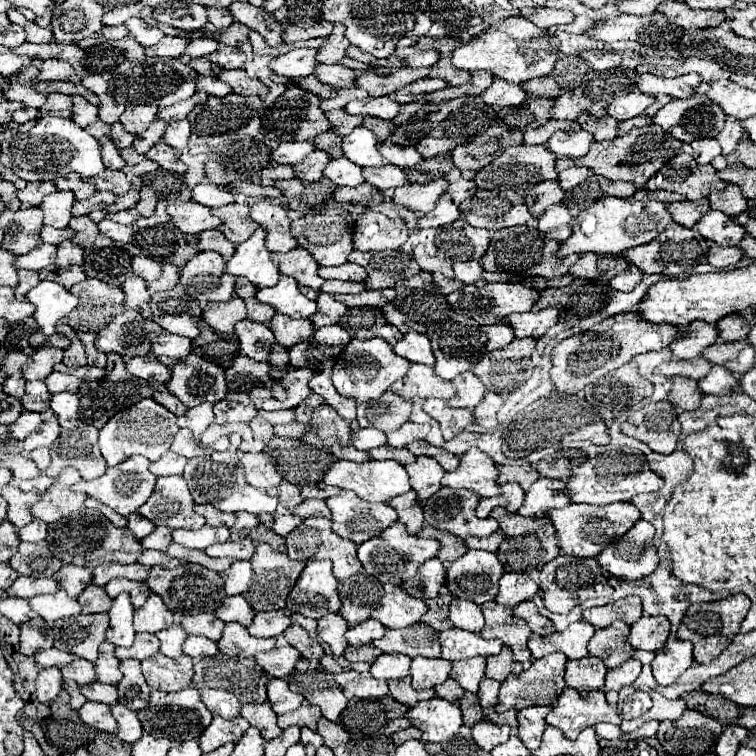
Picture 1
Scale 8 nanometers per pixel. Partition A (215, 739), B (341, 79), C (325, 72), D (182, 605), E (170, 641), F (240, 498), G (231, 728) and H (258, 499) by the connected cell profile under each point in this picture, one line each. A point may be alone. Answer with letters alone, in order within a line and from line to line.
A G
B C
D
E
F H

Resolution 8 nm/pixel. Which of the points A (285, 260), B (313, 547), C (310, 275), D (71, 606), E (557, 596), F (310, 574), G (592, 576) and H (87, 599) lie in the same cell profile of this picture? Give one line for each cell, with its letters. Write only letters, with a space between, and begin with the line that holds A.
A C
B
D
E G
F
H

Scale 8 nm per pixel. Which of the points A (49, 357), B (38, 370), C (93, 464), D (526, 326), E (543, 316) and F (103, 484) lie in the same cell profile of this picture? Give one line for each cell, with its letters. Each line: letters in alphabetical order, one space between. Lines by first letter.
A B
C
D E
F

